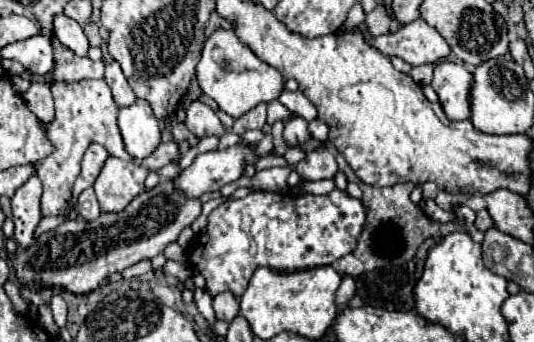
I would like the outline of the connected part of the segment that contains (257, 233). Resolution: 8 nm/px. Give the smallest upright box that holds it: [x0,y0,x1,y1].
[186,190,366,298]

